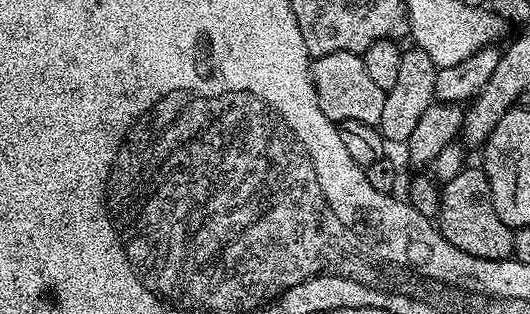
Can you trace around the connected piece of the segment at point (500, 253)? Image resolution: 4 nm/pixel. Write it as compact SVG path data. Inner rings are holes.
M465 166L455 178L443 185L439 230L451 246L459 246L459 250L475 258L508 260L512 257L514 229L508 228L503 218L495 214L491 186L484 167Z

